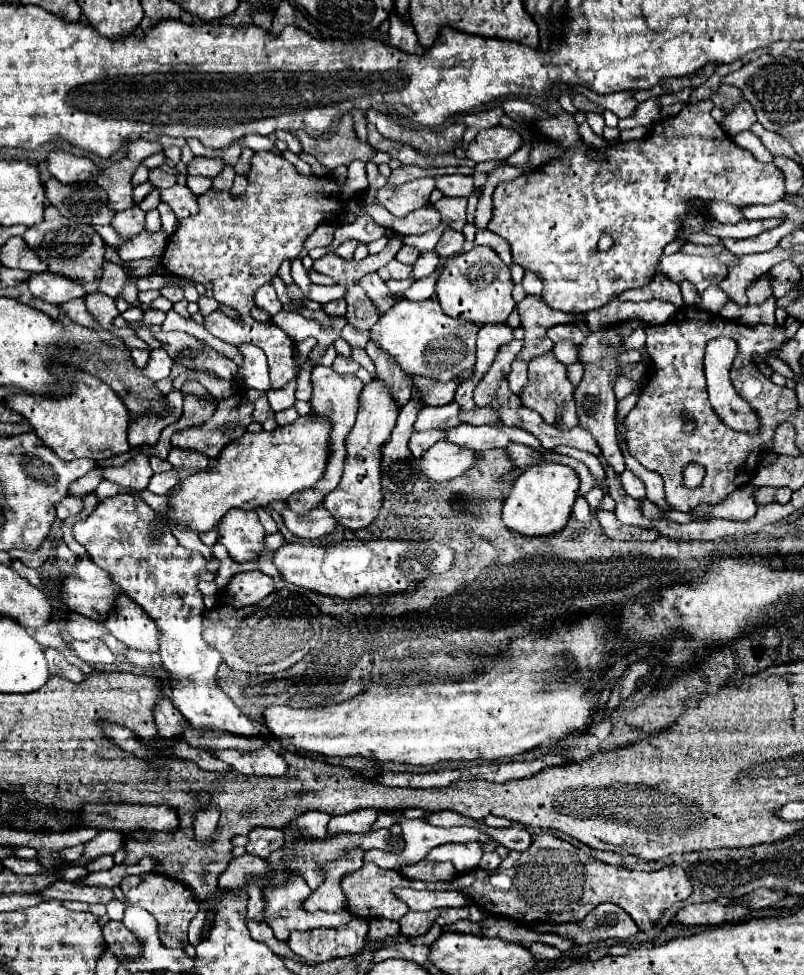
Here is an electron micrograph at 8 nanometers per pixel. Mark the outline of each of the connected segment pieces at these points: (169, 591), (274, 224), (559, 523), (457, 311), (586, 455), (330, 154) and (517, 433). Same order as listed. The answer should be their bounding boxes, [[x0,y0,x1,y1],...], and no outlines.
[[73,495,287,775],[161,151,441,389],[503,463,579,537],[435,247,515,325],[553,445,605,481],[301,113,373,171],[443,425,543,451]]

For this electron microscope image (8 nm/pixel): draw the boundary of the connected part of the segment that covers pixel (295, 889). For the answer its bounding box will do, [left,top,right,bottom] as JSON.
[265,877,353,941]

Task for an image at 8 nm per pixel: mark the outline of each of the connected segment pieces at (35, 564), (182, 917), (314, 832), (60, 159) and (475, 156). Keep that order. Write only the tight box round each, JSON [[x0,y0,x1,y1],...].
[[13,539,55,569],[119,873,199,948],[285,811,331,839],[45,151,97,183],[467,127,523,161]]

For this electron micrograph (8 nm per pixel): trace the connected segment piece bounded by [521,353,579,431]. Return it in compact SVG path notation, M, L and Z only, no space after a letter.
M551 353L529 361L529 383L527 383L527 389L523 389L523 393L521 393L521 401L525 407L537 411L539 415L557 415L557 407L563 403L565 409L561 413L561 423L557 425L557 429L569 431L569 429L577 427L577 423L579 423L579 419L575 415L573 385L567 379L567 367L563 363L559 363L555 357L551 357Z

